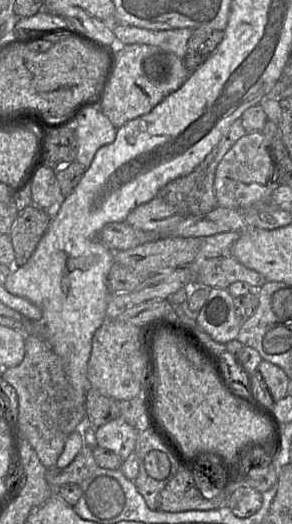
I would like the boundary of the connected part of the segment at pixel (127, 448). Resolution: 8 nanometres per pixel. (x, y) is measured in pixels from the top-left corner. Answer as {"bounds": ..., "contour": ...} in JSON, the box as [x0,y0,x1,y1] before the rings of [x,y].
{"bounds":[96,418,138,462],"contour":[[[122,418],[96,428],[97,446],[115,452],[124,462],[134,452],[138,429]]]}

